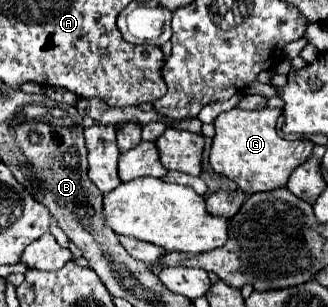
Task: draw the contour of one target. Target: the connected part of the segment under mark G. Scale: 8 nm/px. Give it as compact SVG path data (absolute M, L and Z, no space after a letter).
M232 108L222 112L214 120L216 136L210 148L210 166L228 178L234 178L244 192L266 192L286 186L288 176L298 164L304 164L312 152L310 140L284 140L276 129L278 116L282 111L277 108L242 110Z

